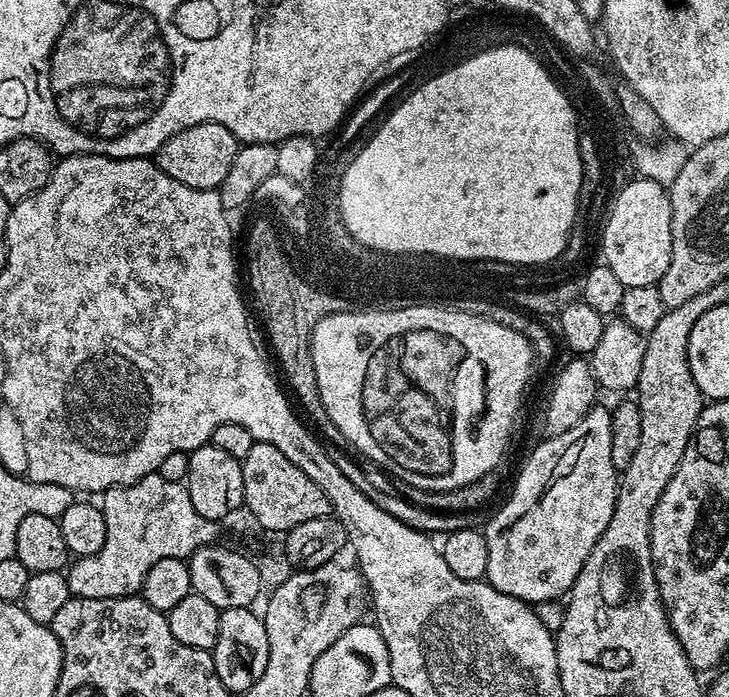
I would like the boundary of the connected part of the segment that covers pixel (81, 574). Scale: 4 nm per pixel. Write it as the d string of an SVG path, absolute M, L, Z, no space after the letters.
M158 474L121 488L107 488L102 493L102 507L106 518L106 542L102 550L73 559L66 572L69 593L78 598L137 595L154 562L162 562L162 558L184 560L199 548L217 543L217 521L202 518L194 510L194 502L190 502L183 483L166 482Z

